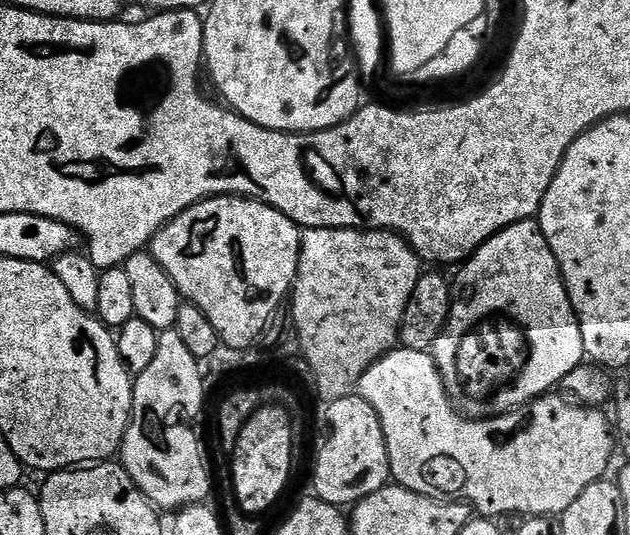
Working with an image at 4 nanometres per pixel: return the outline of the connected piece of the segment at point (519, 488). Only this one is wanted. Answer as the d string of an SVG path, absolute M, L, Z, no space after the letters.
M397 347L384 357L379 357L362 375L358 386L358 395L362 399L366 399L366 403L370 403L370 407L374 407L374 411L378 411L378 419L382 423L382 431L386 435L386 451L392 468L391 480L395 484L406 487L410 491L418 491L418 495L433 497L436 501L463 501L464 504L471 505L473 510L484 519L495 519L502 515L515 515L521 519L530 517L552 519L557 515L563 515L570 507L570 503L574 503L574 499L578 499L578 495L582 495L582 491L586 491L586 487L590 487L590 483L601 480L607 474L604 472L607 471L608 464L612 461L614 429L609 418L607 421L600 409L590 409L564 395L559 395L560 397L545 395L536 401L531 401L529 405L522 406L521 409L503 413L501 417L487 417L485 421L474 421L461 417L454 408L454 402L448 398L442 375L438 371L431 352L428 351L420 352Z

